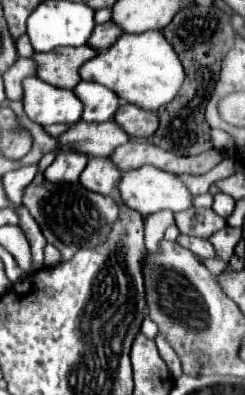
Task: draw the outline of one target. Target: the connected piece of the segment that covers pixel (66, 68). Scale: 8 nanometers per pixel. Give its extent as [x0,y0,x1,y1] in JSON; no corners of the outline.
[33,46,99,88]

